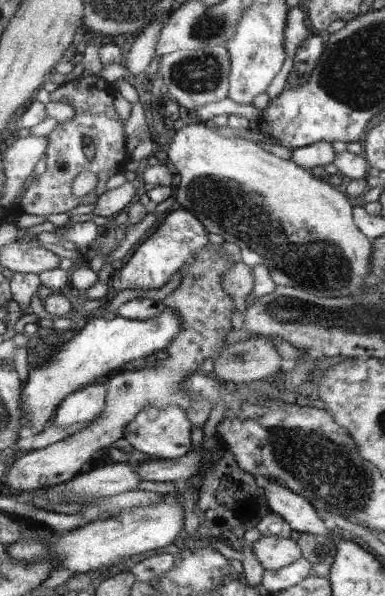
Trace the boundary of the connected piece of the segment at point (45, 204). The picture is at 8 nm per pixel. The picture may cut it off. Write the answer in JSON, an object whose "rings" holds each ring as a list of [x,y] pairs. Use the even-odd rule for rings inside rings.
{"rings":[[[92,75],[90,78],[76,78],[54,90],[50,99],[52,102],[62,103],[63,97],[72,99],[70,106],[75,110],[75,115],[71,121],[58,123],[58,126],[47,136],[49,143],[47,144],[46,171],[39,173],[28,184],[22,196],[21,209],[28,214],[36,214],[36,216],[63,214],[79,204],[95,204],[98,198],[107,191],[106,181],[110,176],[121,172],[123,166],[130,162],[124,141],[126,120],[120,119],[114,109],[116,90],[112,83],[108,83],[98,75]],[[84,138],[90,138],[96,150],[91,160],[84,155],[84,148],[86,148]],[[84,171],[96,174],[97,187],[94,192],[86,196],[74,196],[71,191],[72,182]]]}

